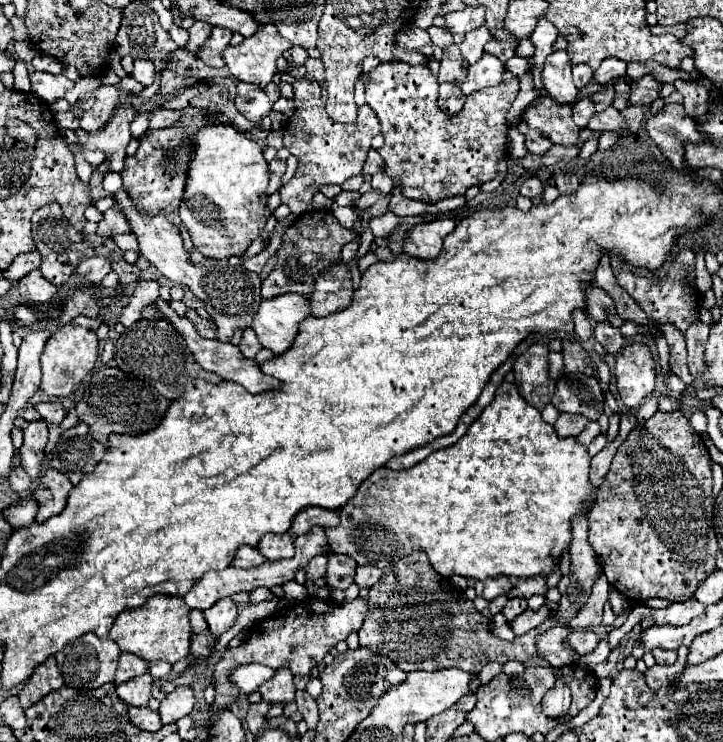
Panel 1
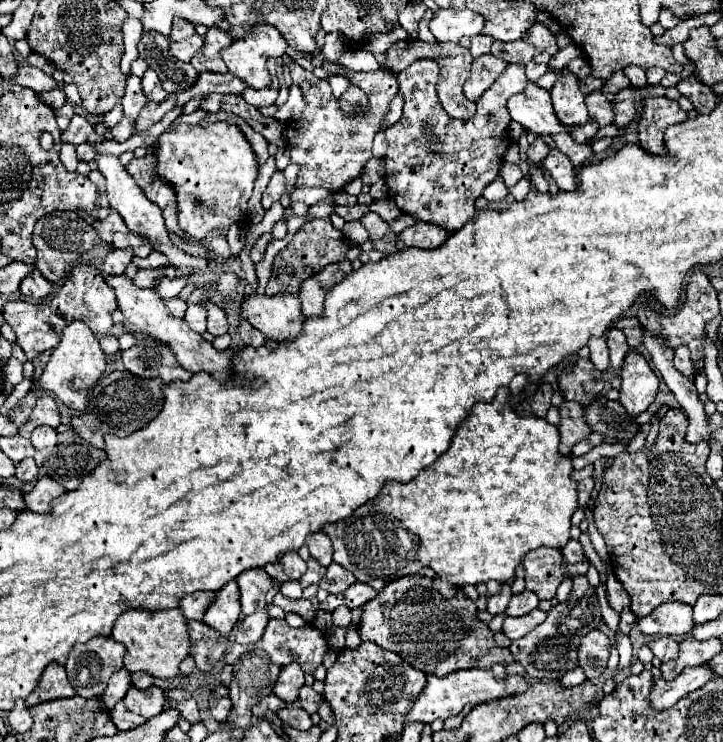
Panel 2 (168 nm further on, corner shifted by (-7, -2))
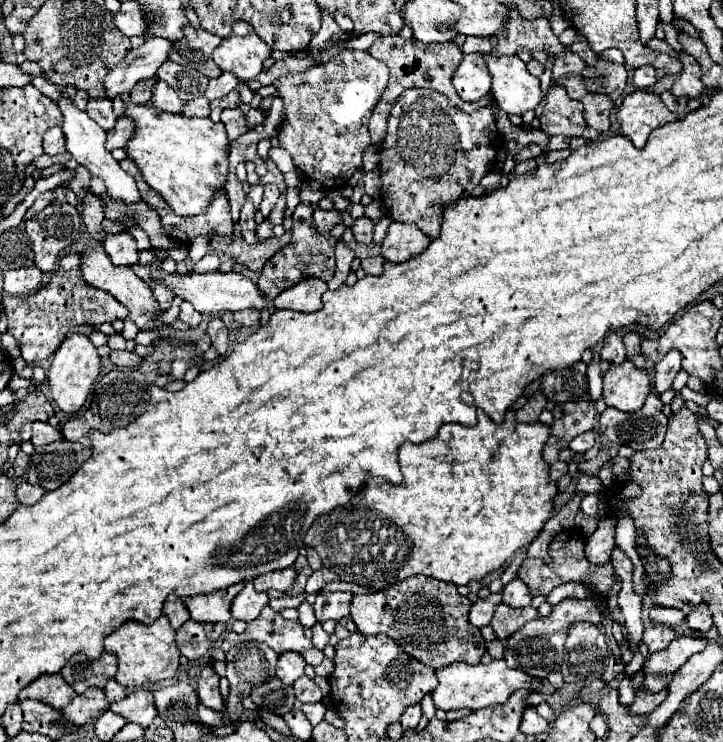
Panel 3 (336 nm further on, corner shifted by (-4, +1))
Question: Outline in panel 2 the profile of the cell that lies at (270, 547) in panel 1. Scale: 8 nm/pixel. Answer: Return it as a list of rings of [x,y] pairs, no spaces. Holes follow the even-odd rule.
[[[293,551],[293,553],[285,553],[285,557],[281,557],[281,561],[273,563],[273,565],[265,565],[265,571],[269,573],[269,577],[275,583],[285,583],[285,581],[299,579],[307,571],[307,563],[299,557],[297,551]]]

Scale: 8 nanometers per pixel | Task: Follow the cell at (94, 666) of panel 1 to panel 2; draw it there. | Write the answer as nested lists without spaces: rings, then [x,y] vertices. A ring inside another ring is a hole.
[[[97,637],[73,645],[65,663],[69,683],[81,697],[99,697],[111,675],[123,667],[125,645],[111,637]]]

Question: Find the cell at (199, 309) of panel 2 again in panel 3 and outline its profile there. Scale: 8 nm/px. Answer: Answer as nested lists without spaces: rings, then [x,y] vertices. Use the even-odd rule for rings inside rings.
[[[182,302],[182,306],[180,306],[180,320],[188,328],[198,328],[200,322],[202,322],[202,314],[198,314],[198,310],[194,310],[194,306],[190,306],[190,302]]]

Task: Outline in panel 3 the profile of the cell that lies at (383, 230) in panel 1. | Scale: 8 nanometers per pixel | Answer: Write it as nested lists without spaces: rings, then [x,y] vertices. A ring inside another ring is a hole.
[[[366,216],[356,218],[354,220],[354,226],[352,226],[352,232],[354,232],[354,238],[358,242],[370,244],[372,242],[372,236],[374,236],[374,222],[370,218],[366,218]]]

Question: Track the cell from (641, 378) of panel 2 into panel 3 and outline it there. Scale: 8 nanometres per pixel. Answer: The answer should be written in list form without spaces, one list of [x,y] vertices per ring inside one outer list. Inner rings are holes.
[[[630,360],[610,366],[604,374],[604,398],[606,404],[622,412],[636,412],[644,406],[650,394],[650,374],[648,370],[636,368]]]

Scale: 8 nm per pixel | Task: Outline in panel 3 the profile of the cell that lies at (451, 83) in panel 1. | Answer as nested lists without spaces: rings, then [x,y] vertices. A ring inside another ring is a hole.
[[[394,34],[394,36],[384,36],[384,38],[378,38],[370,50],[368,50],[374,58],[382,60],[388,70],[390,70],[390,82],[386,86],[386,92],[384,96],[380,98],[378,106],[374,108],[372,116],[370,116],[370,138],[372,138],[372,144],[374,146],[380,146],[382,140],[386,138],[386,120],[388,120],[388,114],[396,102],[396,98],[402,94],[402,90],[410,88],[410,86],[418,86],[418,88],[428,88],[428,90],[436,90],[440,94],[444,94],[448,98],[448,102],[452,102],[454,108],[462,110],[464,114],[472,114],[476,112],[478,108],[486,106],[490,100],[488,98],[482,98],[478,102],[462,102],[462,98],[458,98],[458,92],[454,90],[454,84],[452,84],[452,76],[454,76],[454,70],[458,68],[458,62],[462,62],[462,50],[456,42],[444,42],[444,44],[422,44],[418,42],[416,38],[402,38],[400,34]]]

